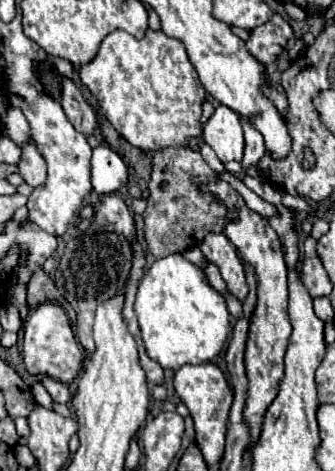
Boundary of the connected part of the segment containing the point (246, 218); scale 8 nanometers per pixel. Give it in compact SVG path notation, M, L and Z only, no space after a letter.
M218 179L216 183L200 185L200 187L214 193L218 199L224 201L224 205L228 209L224 233L234 243L234 247L238 249L242 259L248 261L256 269L256 277L258 277L258 303L252 313L252 323L250 323L248 341L246 341L246 357L244 357L246 377L248 377L248 397L246 397L246 405L244 405L244 413L242 413L248 433L252 437L252 445L250 445L250 449L252 449L262 433L264 415L266 415L270 403L278 395L278 387L284 377L284 355L286 355L286 347L288 347L288 341L292 335L292 325L288 319L286 263L284 263L284 257L280 251L280 241L278 241L276 231L268 225L268 221L262 215L258 215L246 207L244 199L238 195L238 191L230 183Z

